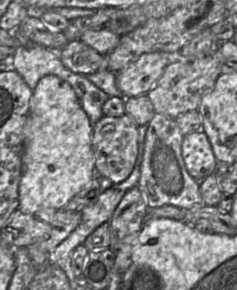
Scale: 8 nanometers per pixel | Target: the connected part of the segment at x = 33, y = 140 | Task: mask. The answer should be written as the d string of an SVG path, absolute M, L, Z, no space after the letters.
M56 75L42 77L30 98L29 113L24 125L22 172L18 187L18 209L32 214L45 209L63 209L96 175L92 150L92 124L68 82Z

